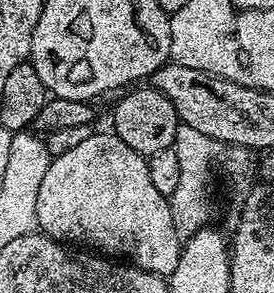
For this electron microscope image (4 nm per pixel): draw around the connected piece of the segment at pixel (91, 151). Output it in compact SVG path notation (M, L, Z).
M93 133L90 137L86 138L86 141L80 142L77 148L70 149L69 152L64 152L53 158L50 169L46 169L46 178L42 180L42 189L38 189L36 226L43 234L49 235L51 239L59 239L65 245L79 245L81 248L91 249L96 253L103 253L105 256L111 257L116 261L127 261L131 266L140 267L144 271L149 271L155 275L170 276L174 273L174 269L178 269L182 235L174 225L169 196L158 193L158 188L151 183L147 158L139 155L134 149L130 149L130 145L126 145L126 141L122 141L116 134L107 134Z

